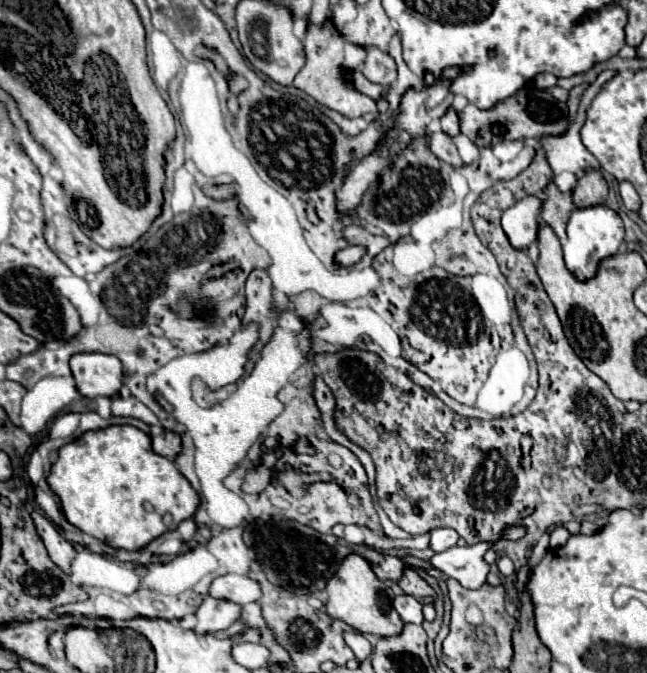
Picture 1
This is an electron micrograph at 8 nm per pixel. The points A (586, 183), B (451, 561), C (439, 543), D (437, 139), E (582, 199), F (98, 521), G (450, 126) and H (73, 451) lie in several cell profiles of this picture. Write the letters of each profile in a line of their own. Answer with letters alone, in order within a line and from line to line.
A E
B
C
D
F H
G

